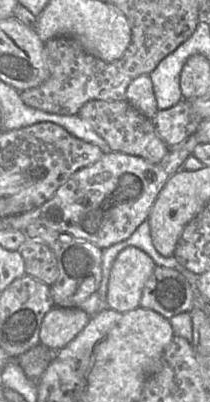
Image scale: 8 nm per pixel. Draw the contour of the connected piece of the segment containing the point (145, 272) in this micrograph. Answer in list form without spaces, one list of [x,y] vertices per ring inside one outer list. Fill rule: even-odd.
[[[128,246],[120,251],[109,276],[107,307],[117,312],[140,307],[143,288],[155,267],[152,258],[137,247]]]

